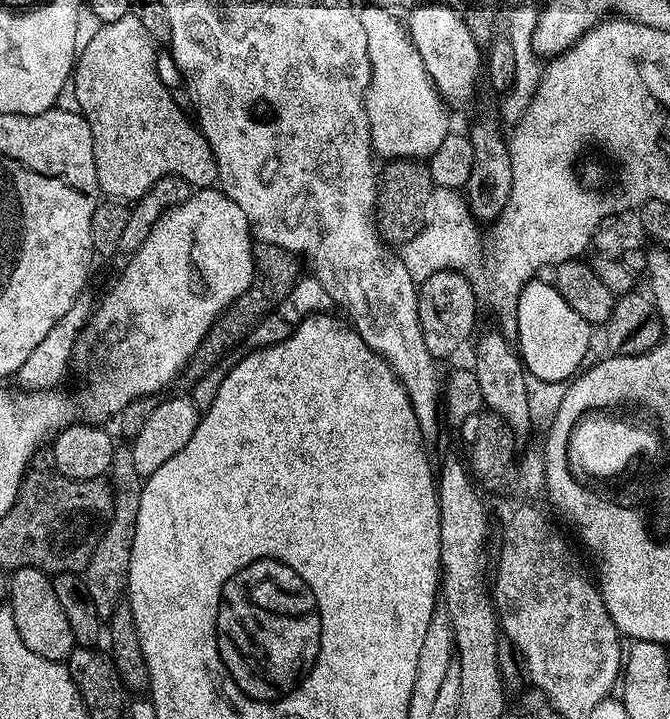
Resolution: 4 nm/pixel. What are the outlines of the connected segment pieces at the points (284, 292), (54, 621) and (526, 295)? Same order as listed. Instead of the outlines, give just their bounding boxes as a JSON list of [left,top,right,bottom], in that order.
[[174,243,302,393],[7,568,77,661],[514,279,594,384]]

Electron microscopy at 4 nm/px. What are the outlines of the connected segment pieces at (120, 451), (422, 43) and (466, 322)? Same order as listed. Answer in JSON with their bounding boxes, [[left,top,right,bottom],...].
[[82,447,142,622],[406,4,482,104],[416,270,476,358]]

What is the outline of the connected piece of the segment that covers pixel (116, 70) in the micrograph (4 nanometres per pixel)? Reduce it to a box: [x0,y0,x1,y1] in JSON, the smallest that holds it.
[70,16,218,202]

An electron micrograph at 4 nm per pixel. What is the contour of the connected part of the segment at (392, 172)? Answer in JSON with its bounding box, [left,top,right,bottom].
[376,160,434,246]

